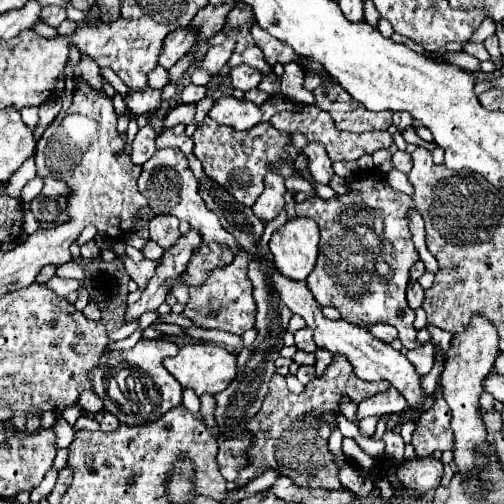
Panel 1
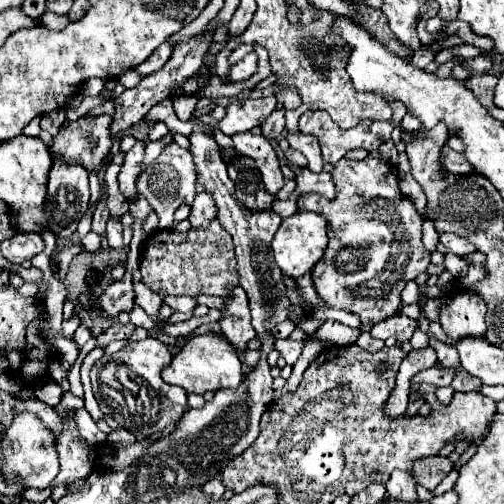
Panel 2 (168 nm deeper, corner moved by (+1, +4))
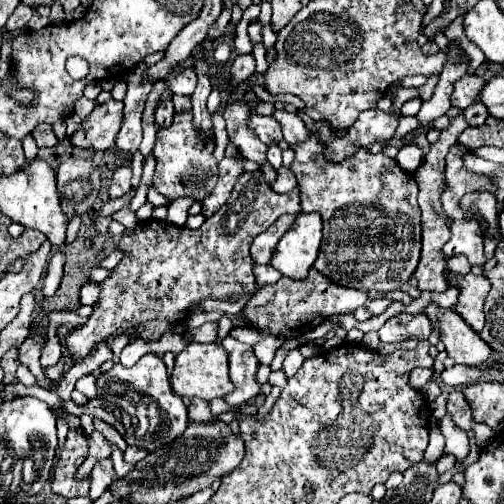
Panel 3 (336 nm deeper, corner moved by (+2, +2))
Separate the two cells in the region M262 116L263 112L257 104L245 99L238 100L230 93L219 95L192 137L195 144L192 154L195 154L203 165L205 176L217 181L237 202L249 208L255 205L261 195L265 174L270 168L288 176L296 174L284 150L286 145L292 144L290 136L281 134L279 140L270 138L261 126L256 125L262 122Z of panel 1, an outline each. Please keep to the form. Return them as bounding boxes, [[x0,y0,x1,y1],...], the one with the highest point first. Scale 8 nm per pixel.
[[208,93,263,131],[193,118,296,208]]

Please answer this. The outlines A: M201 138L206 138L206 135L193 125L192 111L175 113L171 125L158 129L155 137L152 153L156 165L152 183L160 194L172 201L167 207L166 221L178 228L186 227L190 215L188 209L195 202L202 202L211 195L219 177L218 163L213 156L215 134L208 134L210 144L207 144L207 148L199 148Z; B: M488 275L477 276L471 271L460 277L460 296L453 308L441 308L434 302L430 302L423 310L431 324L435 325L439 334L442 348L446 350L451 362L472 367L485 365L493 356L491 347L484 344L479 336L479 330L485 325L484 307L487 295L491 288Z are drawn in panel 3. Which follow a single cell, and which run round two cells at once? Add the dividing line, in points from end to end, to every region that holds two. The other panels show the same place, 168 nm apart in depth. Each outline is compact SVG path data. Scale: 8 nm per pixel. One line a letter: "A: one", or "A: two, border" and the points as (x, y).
A: two, border (171, 200), (181, 196), (188, 196), (197, 200)
B: two, border (451, 308), (470, 327), (478, 330)

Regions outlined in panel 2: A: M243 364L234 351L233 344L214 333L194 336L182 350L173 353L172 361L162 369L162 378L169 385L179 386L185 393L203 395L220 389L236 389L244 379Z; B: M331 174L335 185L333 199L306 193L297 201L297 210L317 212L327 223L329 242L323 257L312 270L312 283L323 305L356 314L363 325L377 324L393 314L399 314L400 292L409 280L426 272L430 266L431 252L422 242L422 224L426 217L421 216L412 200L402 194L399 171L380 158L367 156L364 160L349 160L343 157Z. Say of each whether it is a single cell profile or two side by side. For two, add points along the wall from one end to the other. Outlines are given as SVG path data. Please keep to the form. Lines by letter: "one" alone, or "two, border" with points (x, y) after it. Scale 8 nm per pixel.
A: one
B: one

